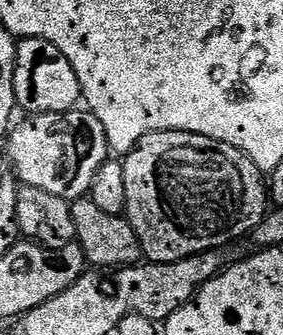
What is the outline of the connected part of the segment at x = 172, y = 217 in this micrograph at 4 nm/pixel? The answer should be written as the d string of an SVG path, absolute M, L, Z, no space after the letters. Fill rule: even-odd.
M155 132L143 136L132 152L124 155L127 204L124 217L137 234L141 253L151 262L178 262L208 250L220 250L236 238L252 235L267 213L267 182L258 168L239 148L219 144L207 136L187 132Z

